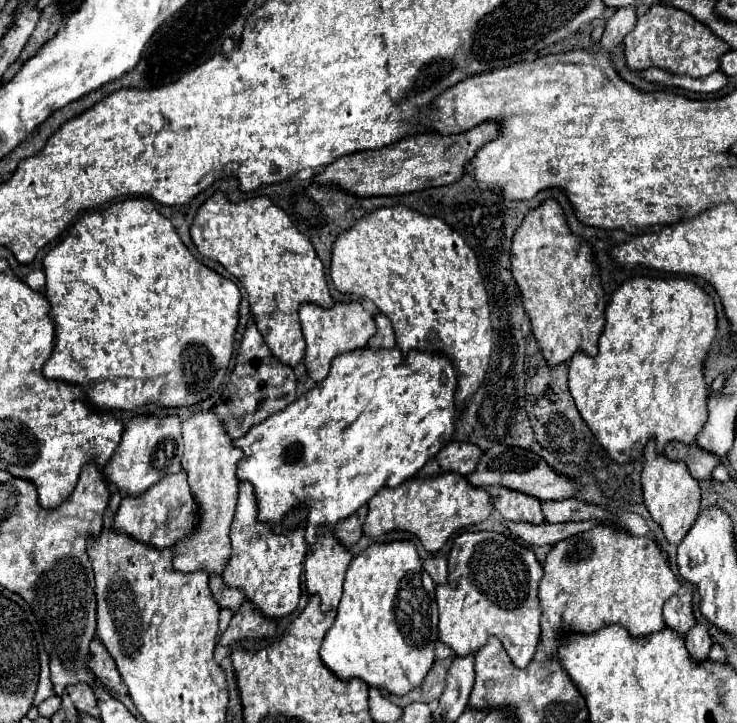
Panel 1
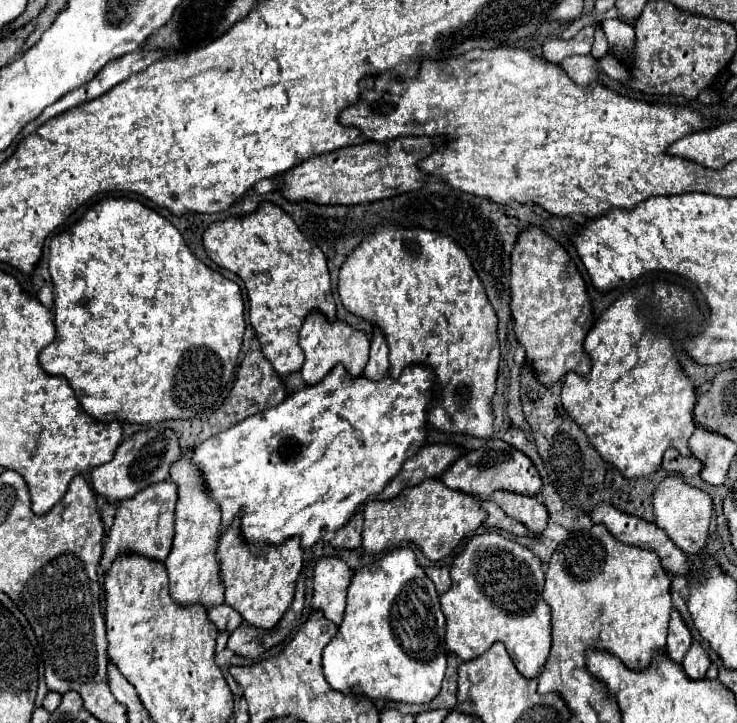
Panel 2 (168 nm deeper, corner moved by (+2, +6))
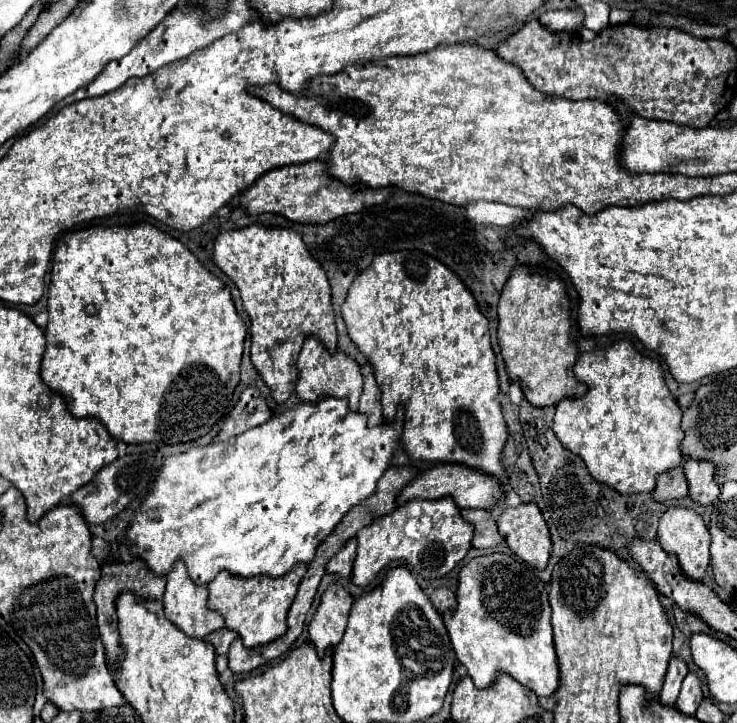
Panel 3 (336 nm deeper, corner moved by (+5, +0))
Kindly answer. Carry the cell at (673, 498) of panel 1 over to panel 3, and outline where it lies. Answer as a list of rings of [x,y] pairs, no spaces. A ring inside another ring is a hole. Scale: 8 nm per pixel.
[[[669,507],[663,517],[659,519],[659,529],[657,529],[657,541],[661,543],[663,549],[669,553],[675,553],[679,557],[679,565],[685,575],[689,575],[693,581],[701,581],[705,577],[705,569],[709,565],[709,529],[703,521],[703,517],[687,507]]]

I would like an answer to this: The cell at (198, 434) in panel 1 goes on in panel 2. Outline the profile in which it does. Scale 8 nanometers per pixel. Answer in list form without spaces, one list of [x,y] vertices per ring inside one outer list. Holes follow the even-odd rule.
[[[188,451],[180,461],[170,467],[170,477],[178,485],[178,505],[176,505],[176,533],[174,545],[166,559],[166,571],[170,579],[170,597],[182,605],[202,605],[204,609],[224,603],[224,585],[218,579],[216,563],[216,535],[220,529],[220,509],[212,503],[208,491],[200,483],[196,467],[190,463],[192,451]]]

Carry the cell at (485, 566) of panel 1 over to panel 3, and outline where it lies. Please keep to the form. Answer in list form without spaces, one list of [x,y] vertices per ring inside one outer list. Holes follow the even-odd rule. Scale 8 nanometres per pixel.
[[[491,553],[471,559],[459,571],[459,587],[457,587],[457,607],[443,613],[443,623],[449,631],[453,651],[457,661],[467,669],[475,687],[489,687],[495,679],[495,673],[503,671],[519,681],[523,687],[533,691],[535,695],[549,695],[557,689],[557,657],[553,647],[553,631],[551,631],[551,607],[547,601],[547,585],[535,575],[535,569],[521,563],[519,559],[505,553]]]

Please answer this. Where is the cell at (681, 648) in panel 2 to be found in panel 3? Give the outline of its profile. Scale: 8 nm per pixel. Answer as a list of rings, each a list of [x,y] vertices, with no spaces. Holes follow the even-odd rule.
[[[673,655],[671,661],[669,661],[669,669],[667,669],[667,675],[665,675],[665,681],[663,681],[663,689],[661,689],[661,697],[659,697],[665,705],[675,705],[677,695],[679,695],[679,687],[683,683],[687,671],[689,671],[687,663],[681,657]]]

